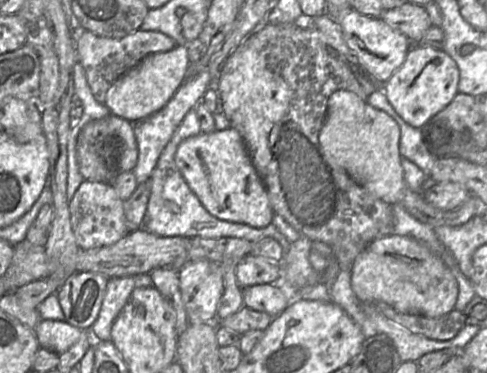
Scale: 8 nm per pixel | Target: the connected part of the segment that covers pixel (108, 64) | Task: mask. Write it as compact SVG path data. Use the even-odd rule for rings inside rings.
M141 28L121 38L110 38L80 29L75 41L77 60L82 64L88 85L94 98L105 102L106 93L110 86L130 69L135 67L146 56L156 52L166 52L176 46L174 39L159 31L145 31Z

